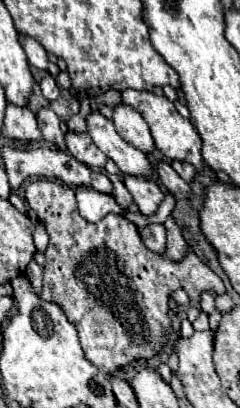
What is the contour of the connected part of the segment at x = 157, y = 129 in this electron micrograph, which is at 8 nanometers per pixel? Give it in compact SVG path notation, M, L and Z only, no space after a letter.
M136 89L122 91L122 103L130 105L134 111L138 111L144 117L144 121L150 127L154 145L156 145L156 149L160 153L164 153L170 161L178 159L178 161L192 163L196 167L196 171L202 173L202 169L204 169L204 161L202 161L202 155L200 155L202 139L200 139L196 127L176 111L174 103L170 103L166 97L158 97L158 95L150 93L150 91L136 91Z

